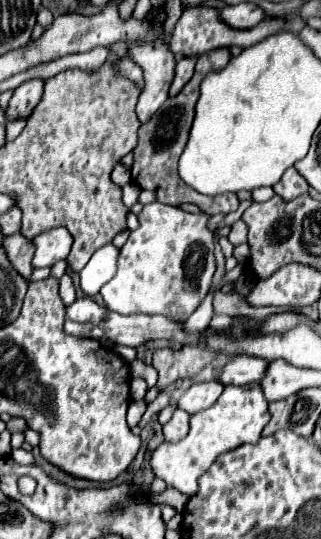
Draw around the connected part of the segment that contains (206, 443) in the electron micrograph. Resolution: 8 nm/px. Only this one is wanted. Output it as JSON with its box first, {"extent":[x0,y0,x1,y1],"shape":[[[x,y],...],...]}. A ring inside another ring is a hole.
{"extent":[150,386,268,496],"shape":[[[226,386],[216,404],[190,418],[190,432],[180,442],[162,442],[150,458],[156,478],[162,478],[170,488],[194,496],[198,492],[198,478],[210,468],[218,454],[234,450],[246,442],[256,444],[262,428],[268,424],[268,402],[260,394],[260,386]]]}

